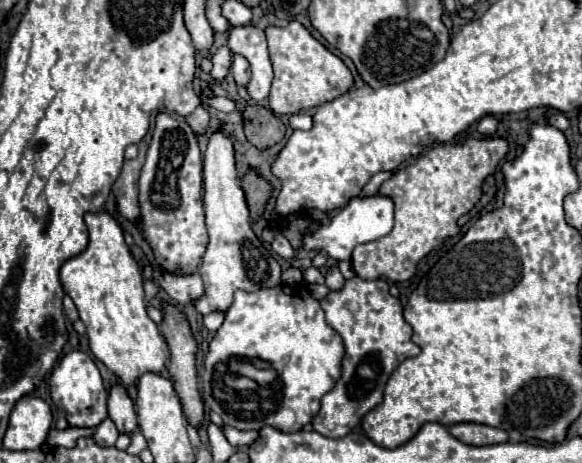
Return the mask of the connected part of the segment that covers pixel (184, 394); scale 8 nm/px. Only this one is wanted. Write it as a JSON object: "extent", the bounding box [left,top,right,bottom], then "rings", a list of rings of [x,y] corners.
{"extent":[161,306,205,428],"rings":[[[173,306],[165,308],[165,318],[163,318],[161,330],[163,330],[163,336],[165,336],[167,346],[169,346],[169,376],[175,382],[175,392],[181,398],[181,404],[183,404],[183,410],[187,414],[189,424],[199,428],[203,422],[205,410],[203,410],[203,402],[199,396],[199,378],[197,378],[197,366],[195,366],[195,352],[197,352],[195,338],[191,336],[191,330],[189,330],[189,324],[185,322],[185,316],[181,312],[177,312]]]}

